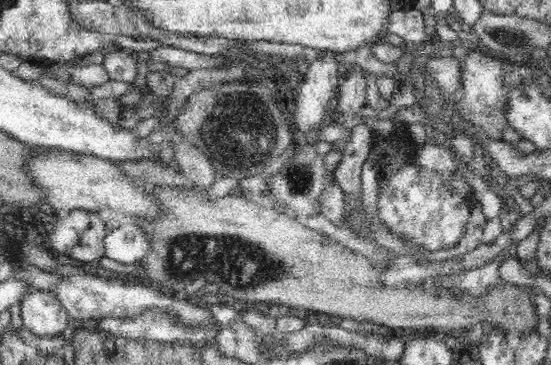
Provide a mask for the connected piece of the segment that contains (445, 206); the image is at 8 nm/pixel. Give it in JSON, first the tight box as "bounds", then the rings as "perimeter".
{"bounds":[378,166,470,251],"perimeter":[[[423,166],[406,167],[404,171],[392,175],[387,186],[380,182],[378,208],[380,220],[391,228],[398,237],[406,236],[414,243],[430,251],[450,249],[464,237],[469,221],[470,202],[453,189],[444,187],[446,183],[440,173]]]}

